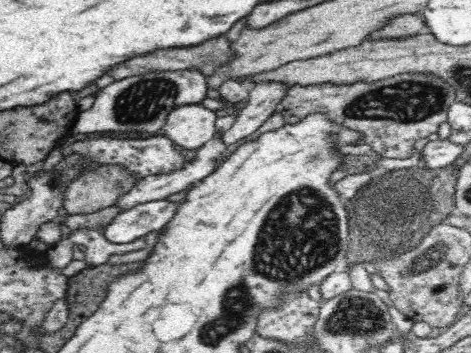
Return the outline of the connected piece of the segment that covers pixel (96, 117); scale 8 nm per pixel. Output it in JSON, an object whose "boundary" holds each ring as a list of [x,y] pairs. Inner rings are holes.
{"boundary":[[[186,68],[186,70],[166,70],[164,72],[150,72],[146,78],[126,78],[126,80],[118,80],[110,86],[106,86],[104,90],[99,90],[95,97],[94,104],[84,111],[79,111],[74,119],[74,124],[68,135],[90,134],[90,132],[136,132],[136,134],[158,134],[158,130],[166,124],[168,114],[184,104],[201,104],[206,98],[208,90],[207,78],[199,70],[195,68]]]}

